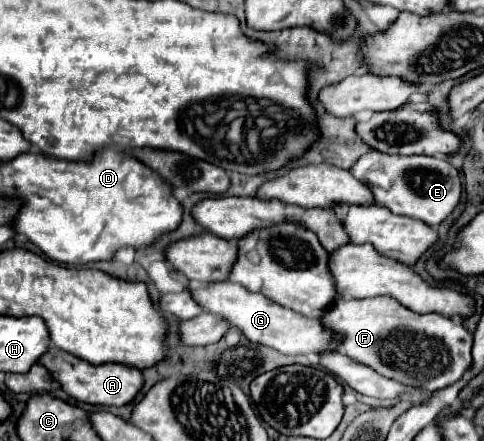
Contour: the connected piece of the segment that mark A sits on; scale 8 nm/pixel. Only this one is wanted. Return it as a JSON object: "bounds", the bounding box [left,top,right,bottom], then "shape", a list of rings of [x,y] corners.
{"bounds":[38,348,144,406],"shape":[[[50,348],[40,360],[38,360],[52,376],[54,380],[60,384],[60,388],[80,400],[80,402],[88,402],[88,404],[100,404],[100,406],[124,406],[128,402],[134,400],[134,396],[138,394],[138,390],[142,388],[144,380],[142,380],[142,372],[134,366],[126,366],[126,364],[90,364],[86,360],[80,360],[60,348]]]}

